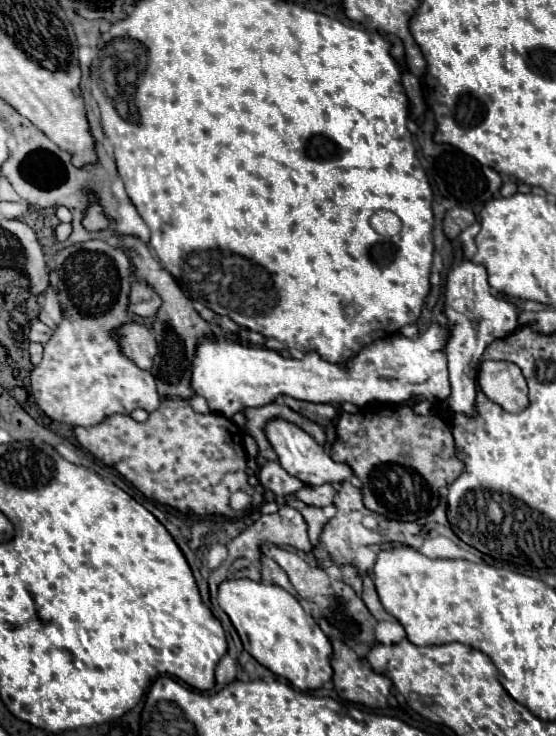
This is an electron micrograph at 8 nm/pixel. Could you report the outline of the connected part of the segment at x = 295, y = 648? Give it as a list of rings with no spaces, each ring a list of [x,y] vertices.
[[[227,579],[219,585],[217,603],[229,615],[245,651],[249,651],[271,673],[283,677],[301,691],[313,691],[331,681],[333,669],[329,657],[333,647],[329,637],[283,587],[251,579]]]

